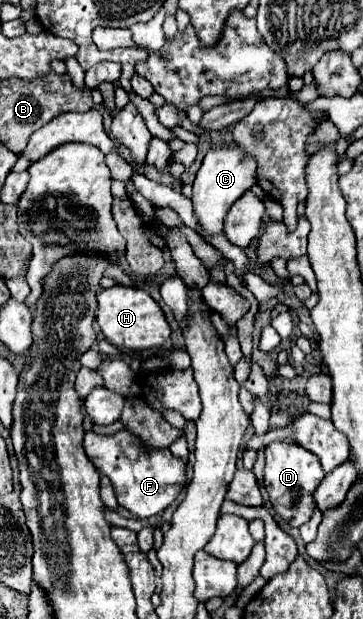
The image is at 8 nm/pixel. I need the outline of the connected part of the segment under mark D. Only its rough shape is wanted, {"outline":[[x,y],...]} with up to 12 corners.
{"outline":[[297,443],[265,447],[265,487],[293,527],[309,521],[323,479]]}

